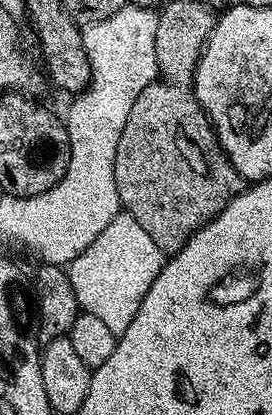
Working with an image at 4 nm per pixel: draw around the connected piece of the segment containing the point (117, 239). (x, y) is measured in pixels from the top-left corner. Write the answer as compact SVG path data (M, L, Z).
M125 210L119 211L118 216L100 230L96 242L68 265L79 309L101 318L115 334L128 330L128 322L136 318L136 310L140 310L140 302L144 302L144 294L148 294L152 282L156 282L163 263L164 253L152 242L148 230Z

